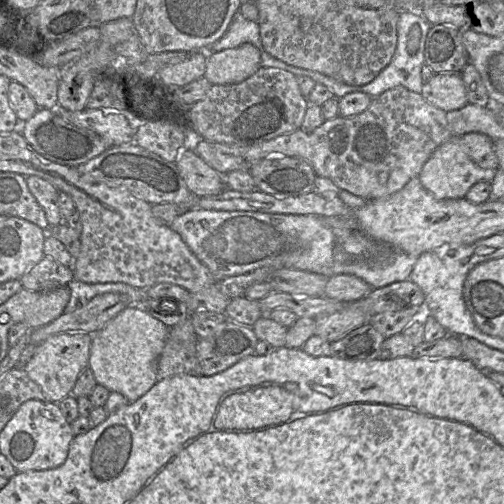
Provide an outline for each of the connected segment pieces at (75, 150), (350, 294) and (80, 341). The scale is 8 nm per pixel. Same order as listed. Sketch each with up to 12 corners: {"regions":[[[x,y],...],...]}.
{"regions":[[[57,107],[39,108],[22,134],[43,157],[73,167],[109,148]],[[340,274],[328,279],[323,296],[339,302],[372,290],[362,279]],[[61,333],[21,366],[46,400],[72,394],[92,335]]]}

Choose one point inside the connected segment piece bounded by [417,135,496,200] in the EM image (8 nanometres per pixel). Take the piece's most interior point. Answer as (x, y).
(449, 173)

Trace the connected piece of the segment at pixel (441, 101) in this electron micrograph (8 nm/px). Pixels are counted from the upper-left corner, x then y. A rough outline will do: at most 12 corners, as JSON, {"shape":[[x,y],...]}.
{"shape":[[459,73],[435,74],[420,94],[445,112],[468,104]]}

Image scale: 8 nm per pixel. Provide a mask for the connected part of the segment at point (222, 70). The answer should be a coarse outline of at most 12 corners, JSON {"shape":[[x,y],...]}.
{"shape":[[250,43],[207,53],[211,85],[243,82],[261,68]]}

